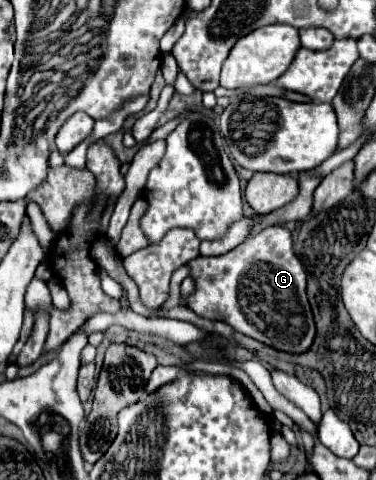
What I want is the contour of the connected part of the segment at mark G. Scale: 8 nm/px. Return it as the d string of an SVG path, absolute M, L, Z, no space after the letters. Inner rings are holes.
M282 225L266 227L256 237L244 241L242 245L234 247L232 251L228 251L220 257L202 257L200 255L200 257L192 259L190 267L192 267L190 275L196 281L196 291L188 299L188 307L196 315L200 315L204 319L212 319L212 321L226 321L238 333L244 333L260 343L280 349L280 351L302 353L302 351L310 349L316 329L314 329L312 311L310 311L310 305L306 299L306 273L304 273L302 263L298 261L298 257L292 251L292 233L286 227L282 227Z

